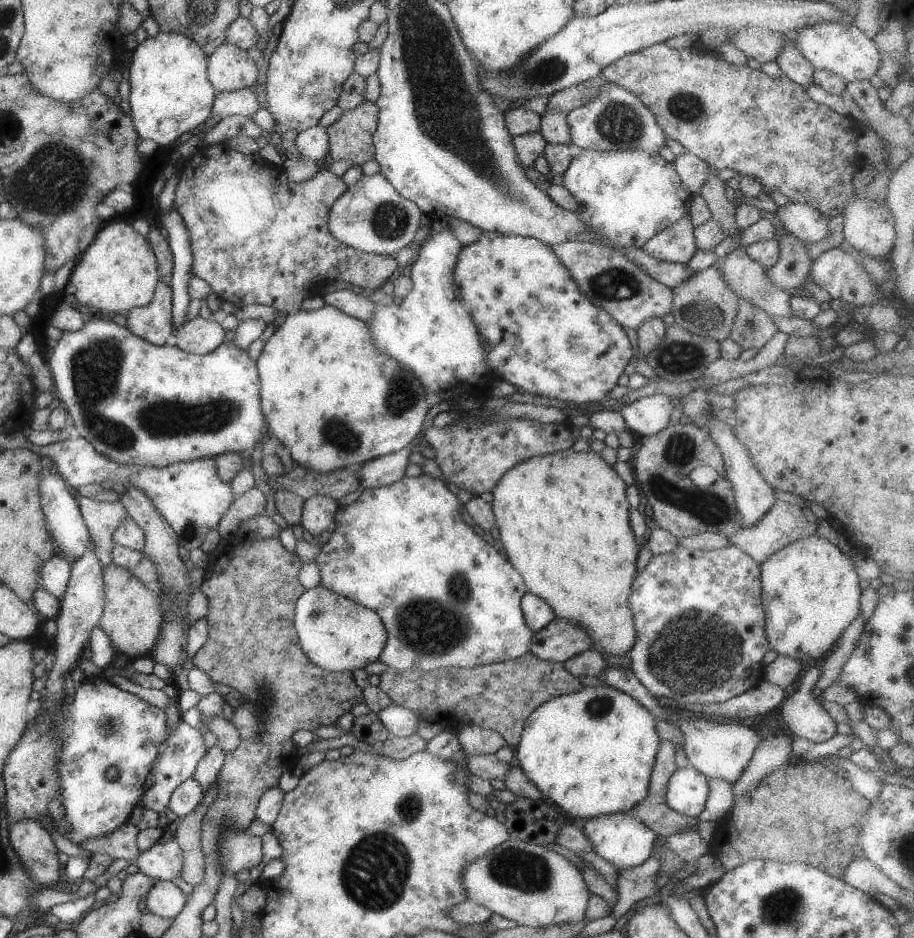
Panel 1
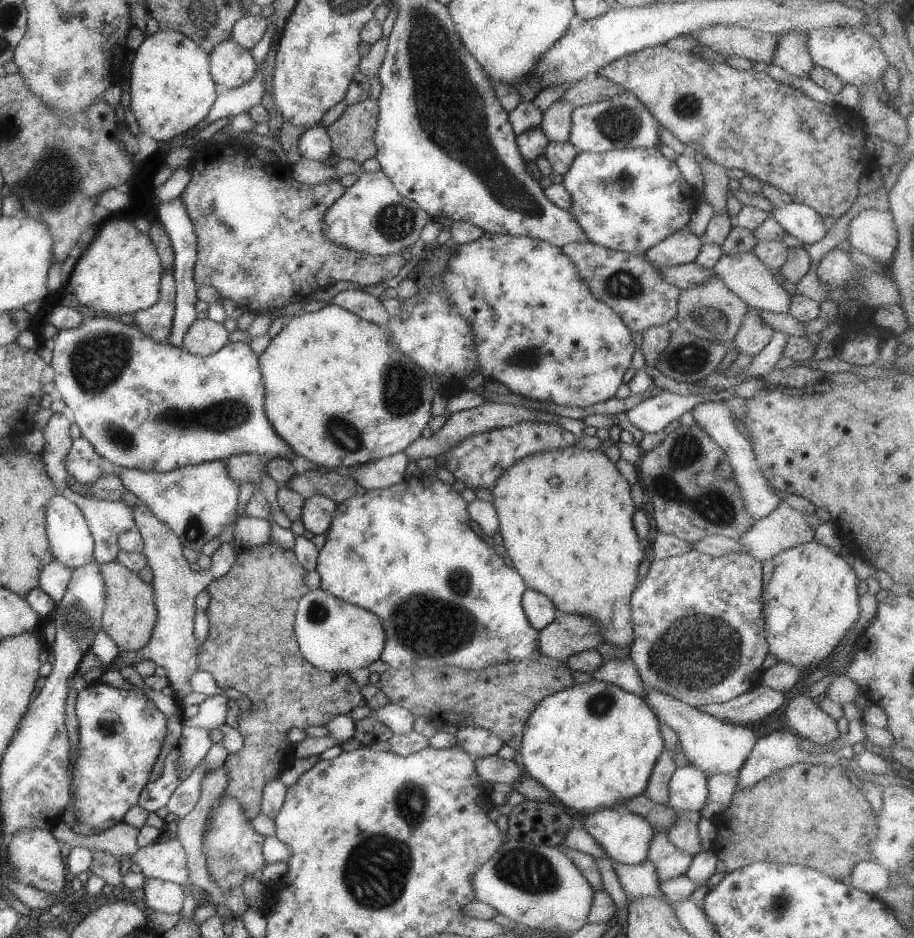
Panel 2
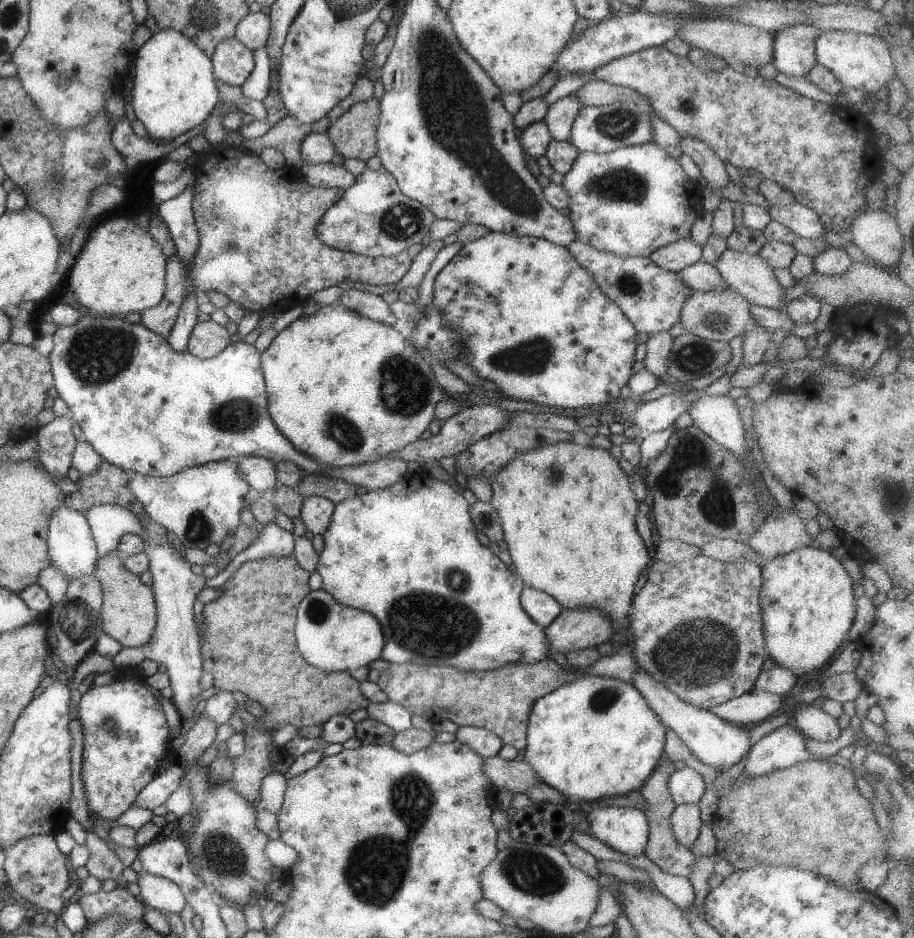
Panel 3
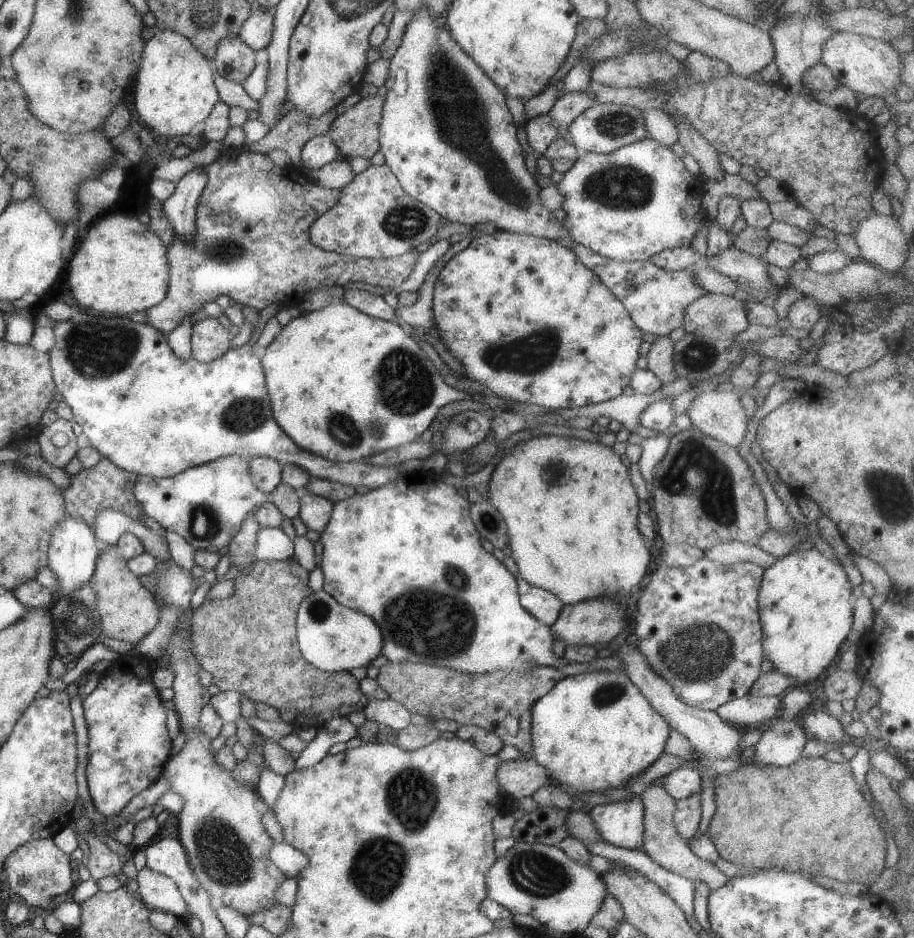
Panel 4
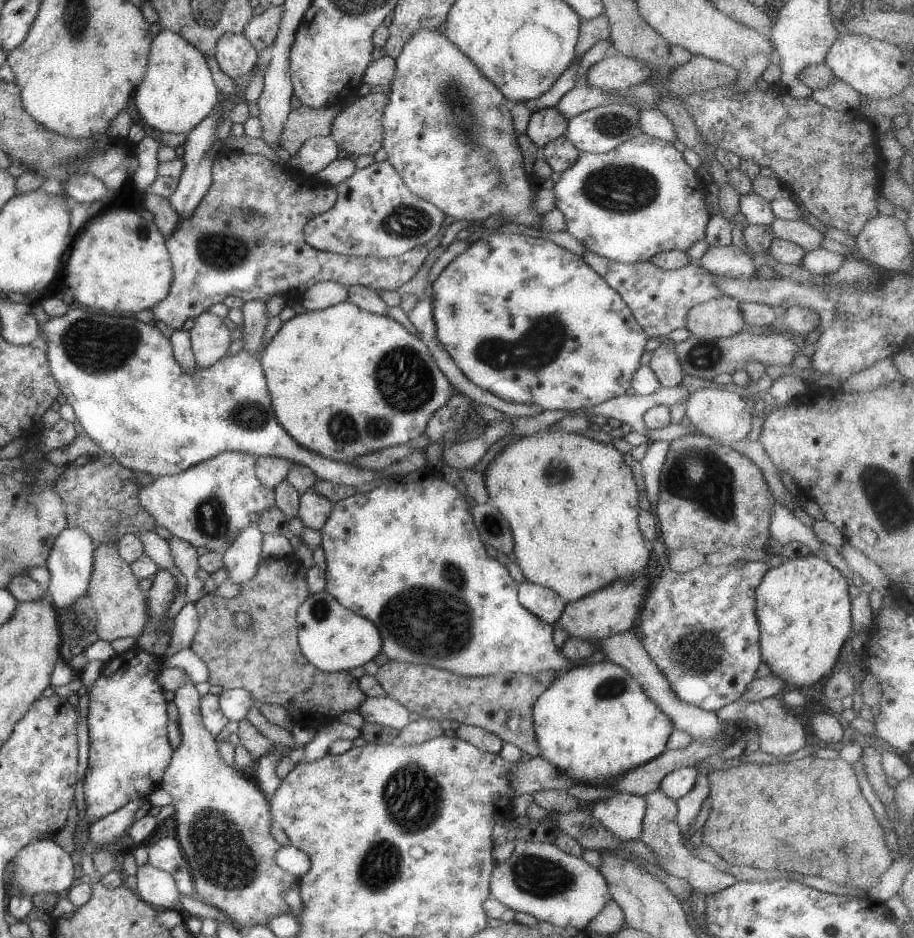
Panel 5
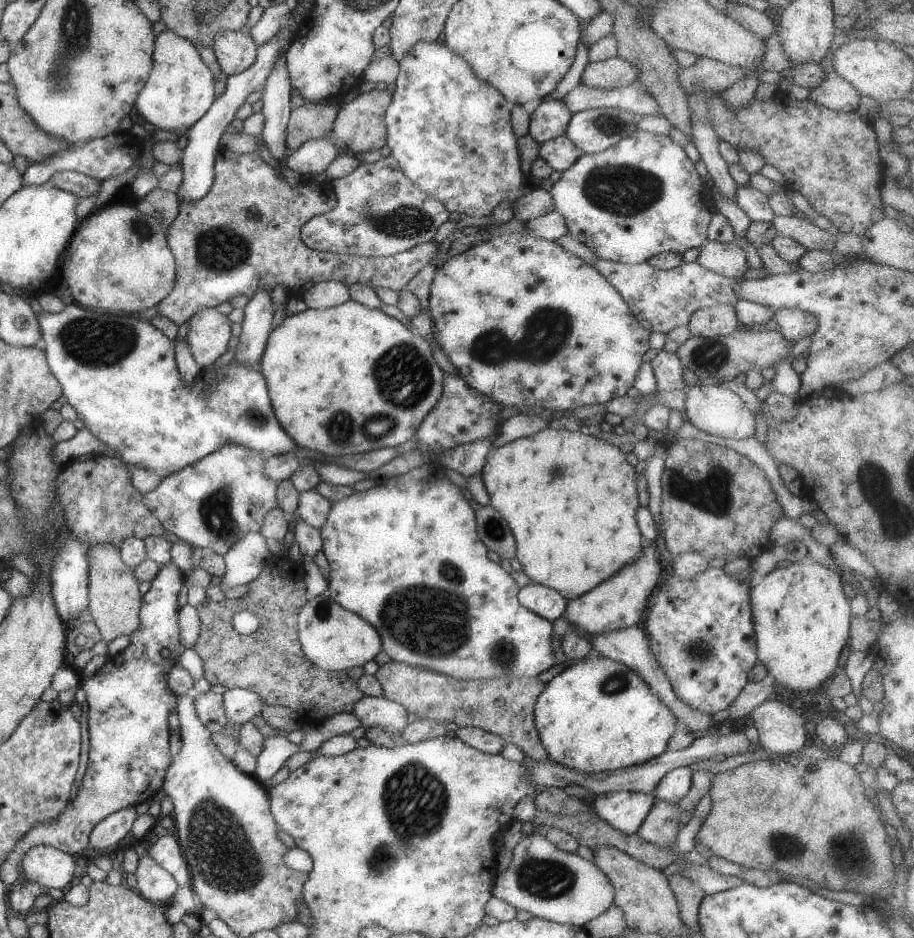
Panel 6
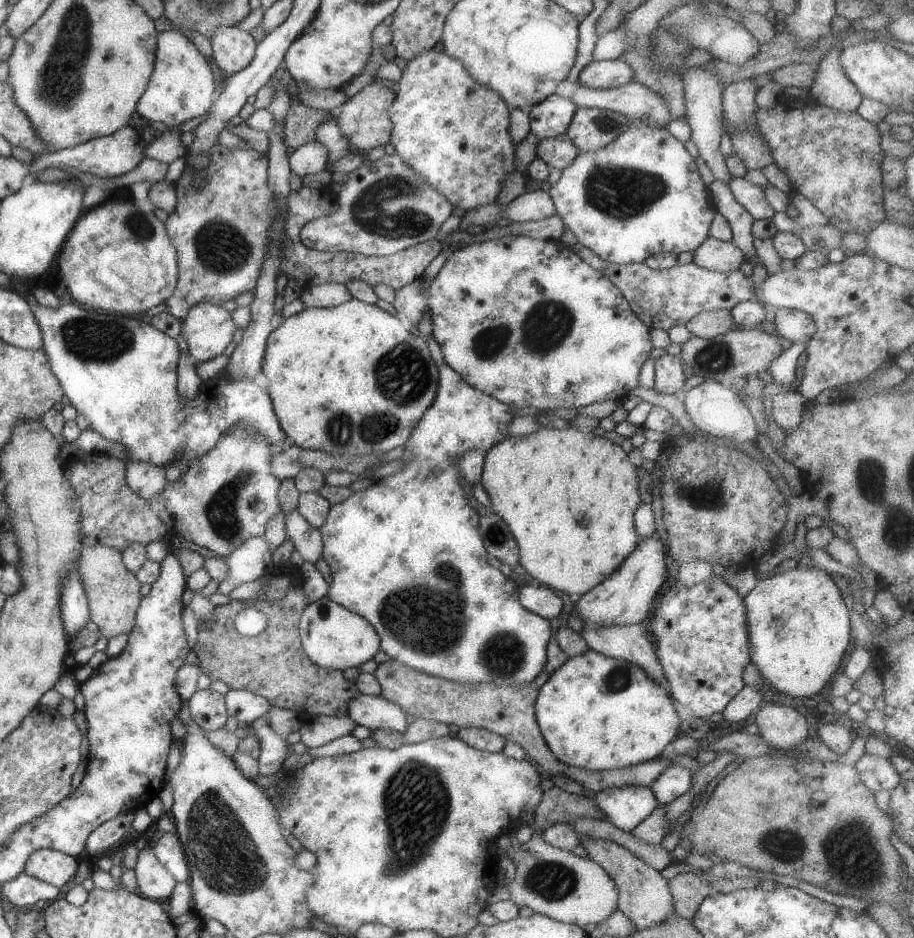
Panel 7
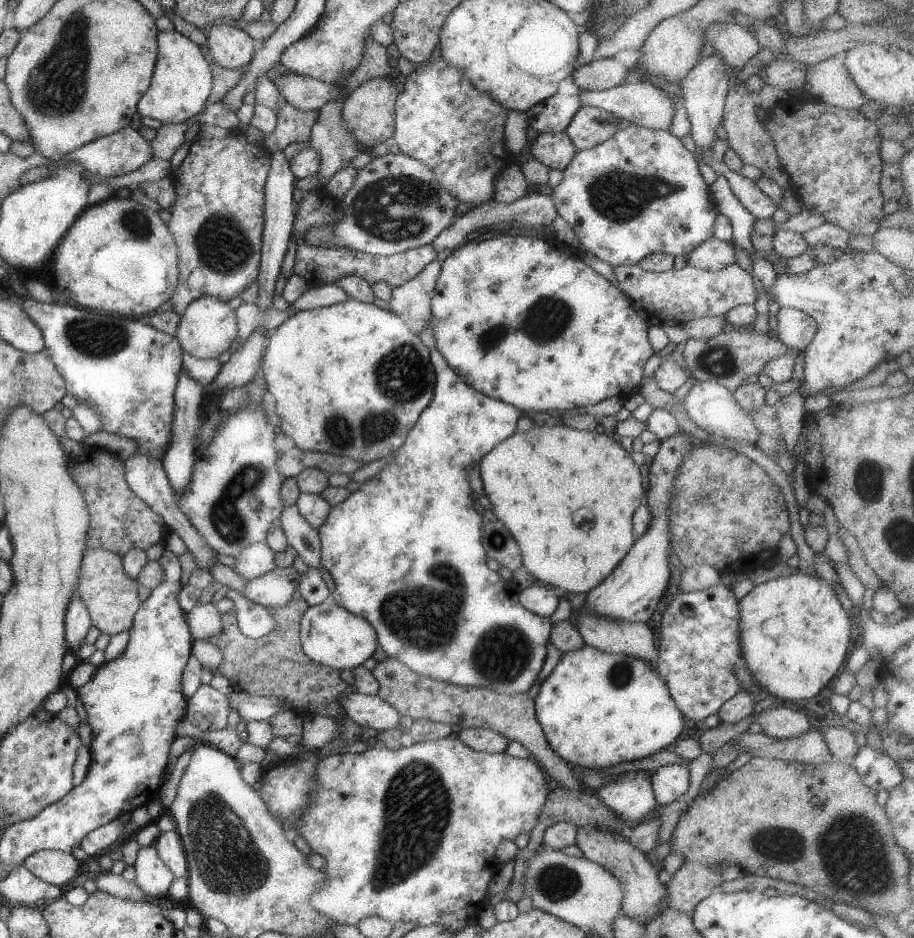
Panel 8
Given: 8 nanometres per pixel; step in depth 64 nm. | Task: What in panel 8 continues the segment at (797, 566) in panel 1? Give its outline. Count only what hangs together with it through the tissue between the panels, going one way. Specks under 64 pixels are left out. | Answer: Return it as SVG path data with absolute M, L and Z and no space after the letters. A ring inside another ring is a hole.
M799 570L754 586L738 601L737 608L740 664L744 663L751 681L758 683L763 692L781 700L794 702L816 696L843 664L849 640L855 634L852 616L841 607L831 585L818 576L807 576Z

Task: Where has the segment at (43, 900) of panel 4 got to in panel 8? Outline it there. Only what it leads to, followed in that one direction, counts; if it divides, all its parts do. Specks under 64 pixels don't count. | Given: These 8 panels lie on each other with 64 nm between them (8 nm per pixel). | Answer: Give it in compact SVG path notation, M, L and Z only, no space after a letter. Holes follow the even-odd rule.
M51 849L32 852L22 864L39 880L62 888L67 888L84 865L67 852Z

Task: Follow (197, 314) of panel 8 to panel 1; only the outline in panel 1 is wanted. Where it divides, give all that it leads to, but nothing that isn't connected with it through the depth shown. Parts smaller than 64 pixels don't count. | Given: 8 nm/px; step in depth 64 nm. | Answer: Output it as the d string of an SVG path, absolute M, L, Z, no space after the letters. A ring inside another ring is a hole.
M194 317L183 321L183 324L171 334L171 341L177 348L198 355L204 355L221 344L225 339L223 329L210 319Z

